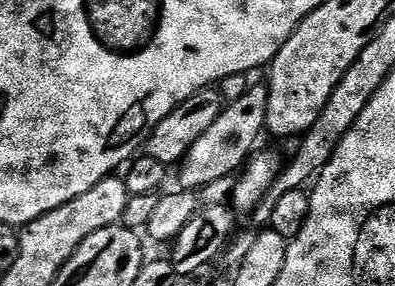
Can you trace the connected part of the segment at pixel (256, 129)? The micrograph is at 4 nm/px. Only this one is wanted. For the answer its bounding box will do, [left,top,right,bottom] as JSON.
[180,83,268,191]

